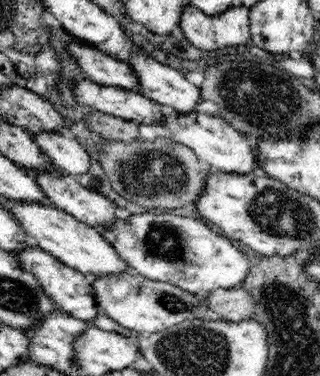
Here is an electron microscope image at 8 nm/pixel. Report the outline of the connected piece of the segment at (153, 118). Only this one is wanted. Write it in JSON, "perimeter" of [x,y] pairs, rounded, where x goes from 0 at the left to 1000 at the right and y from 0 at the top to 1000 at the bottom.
{"perimeter":[[[266,207],[231,221],[234,258],[256,279],[444,332],[506,332],[513,303],[481,266],[363,229],[322,229]]]}

